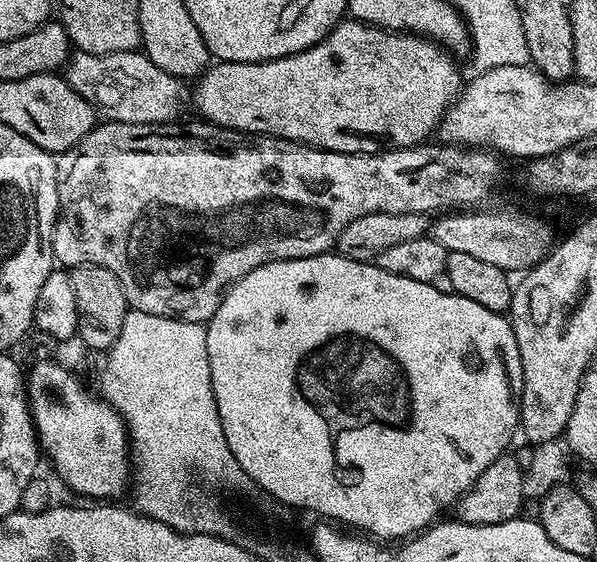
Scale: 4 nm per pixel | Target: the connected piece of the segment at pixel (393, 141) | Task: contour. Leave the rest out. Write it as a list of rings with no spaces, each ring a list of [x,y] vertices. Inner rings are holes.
[[[352,18],[342,19],[340,24],[335,25],[332,30],[329,31],[325,35],[325,37],[319,41],[315,46],[311,46],[305,52],[296,52],[295,54],[291,54],[290,56],[284,56],[283,58],[275,58],[274,60],[261,60],[259,63],[255,62],[227,62],[226,60],[220,62],[210,63],[209,67],[205,69],[204,72],[201,73],[199,79],[196,81],[197,89],[192,89],[191,92],[191,104],[197,107],[197,112],[202,121],[217,124],[220,128],[234,128],[236,132],[248,132],[250,134],[256,134],[259,136],[277,136],[280,140],[294,140],[296,144],[310,144],[312,148],[322,148],[324,152],[342,152],[343,154],[363,154],[364,156],[370,156],[371,154],[375,154],[376,152],[389,152],[393,148],[413,148],[417,144],[424,144],[426,141],[430,139],[429,136],[438,131],[441,126],[441,120],[445,116],[446,112],[449,111],[449,108],[453,104],[454,100],[457,99],[461,94],[461,90],[463,87],[463,79],[461,80],[461,72],[457,69],[458,61],[454,59],[452,55],[446,49],[442,48],[441,45],[435,43],[433,40],[427,40],[423,36],[415,36],[412,34],[406,34],[404,32],[387,32],[383,28],[375,28],[371,24],[365,24],[362,20],[354,20]]]

